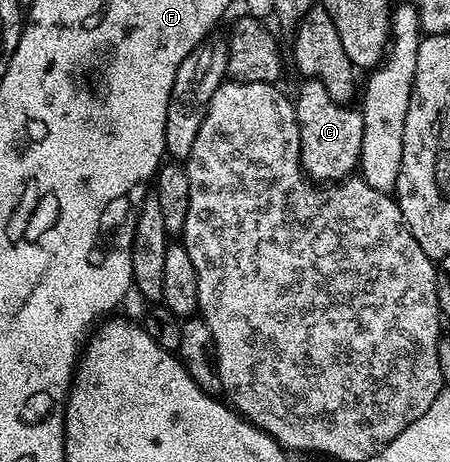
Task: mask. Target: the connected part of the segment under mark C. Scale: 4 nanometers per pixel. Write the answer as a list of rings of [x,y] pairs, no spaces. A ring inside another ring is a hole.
[[[305,80],[300,98],[295,98],[296,121],[300,124],[300,168],[313,182],[336,183],[347,178],[352,161],[359,161],[356,146],[362,143],[363,115],[351,104],[340,104],[327,94],[326,87],[317,80]]]

